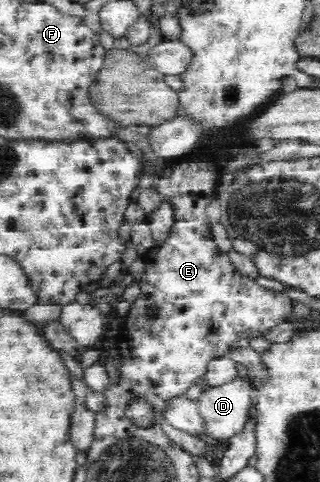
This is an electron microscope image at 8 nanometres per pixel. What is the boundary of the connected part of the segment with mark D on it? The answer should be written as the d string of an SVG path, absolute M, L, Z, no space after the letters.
M235 376L231 381L220 386L205 386L198 399L198 410L207 426L206 435L215 440L229 440L234 435L244 432L249 422L250 411L254 408L254 388L248 378Z

